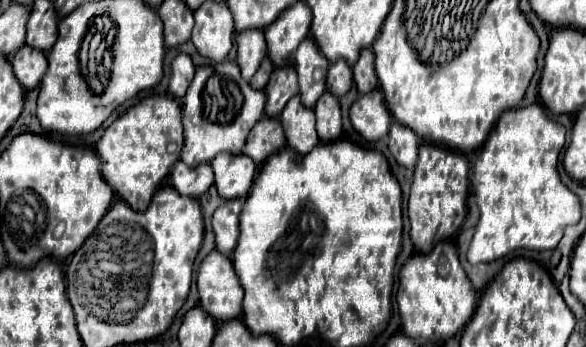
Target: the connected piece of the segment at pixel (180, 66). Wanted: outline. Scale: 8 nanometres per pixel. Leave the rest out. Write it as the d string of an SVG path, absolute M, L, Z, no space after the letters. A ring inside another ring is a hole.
M179 53L171 63L171 81L169 81L169 93L173 97L183 97L191 79L193 79L195 67L191 63L191 57L185 53Z

